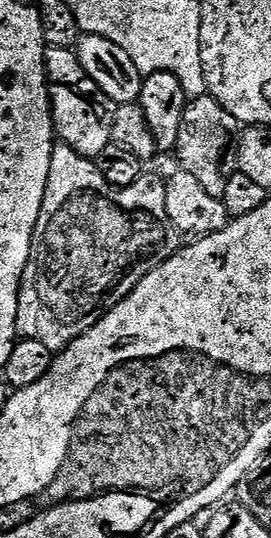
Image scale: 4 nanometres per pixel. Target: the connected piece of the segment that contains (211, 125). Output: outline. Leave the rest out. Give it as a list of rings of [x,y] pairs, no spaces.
[[[205,94],[189,99],[184,105],[182,124],[178,126],[178,142],[174,156],[180,159],[179,167],[185,172],[194,174],[198,182],[206,190],[206,194],[223,197],[226,190],[226,171],[224,172],[224,155],[230,152],[230,136],[228,140],[228,124],[230,117],[218,101]]]

